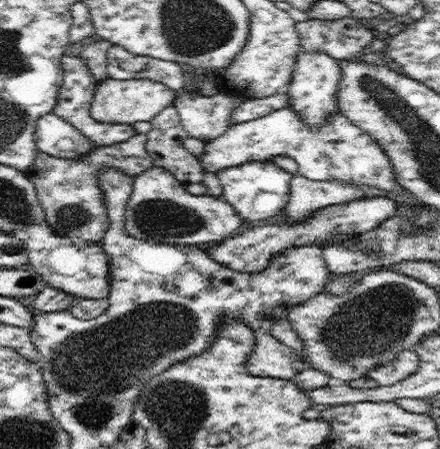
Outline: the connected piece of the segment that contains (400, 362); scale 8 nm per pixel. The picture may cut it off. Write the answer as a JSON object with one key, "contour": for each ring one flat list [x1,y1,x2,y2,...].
{"contour":[[405,350,393,361,369,369,366,376,377,381,380,386,390,386,414,374,418,370,419,360,414,350]]}

